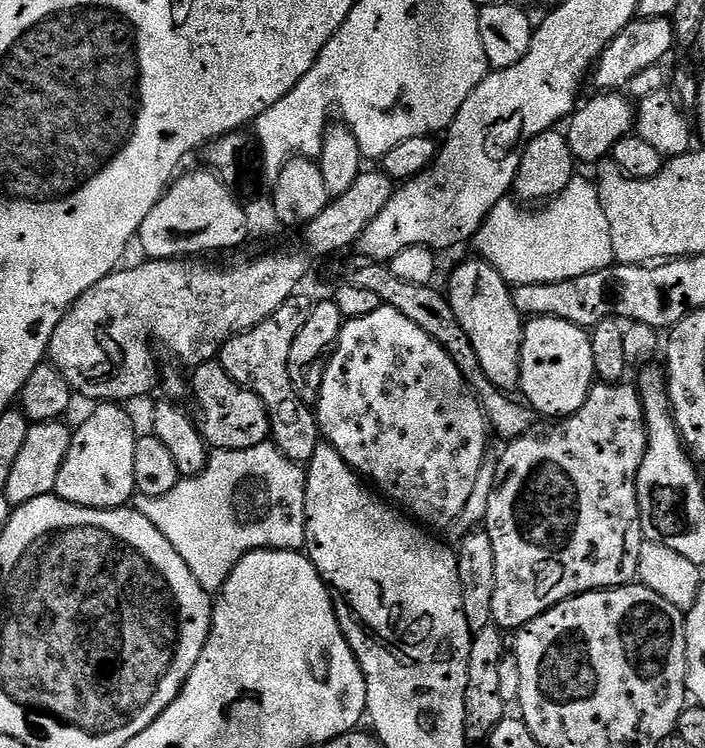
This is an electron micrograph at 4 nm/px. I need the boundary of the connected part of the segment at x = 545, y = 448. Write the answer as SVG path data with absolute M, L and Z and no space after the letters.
M628 382L618 384L593 383L588 392L586 402L582 402L582 410L572 416L563 417L559 422L553 423L549 432L541 436L529 434L519 436L507 445L504 453L499 453L496 462L496 486L490 494L488 509L482 524L486 529L490 546L494 548L494 584L492 586L492 623L501 630L518 630L526 626L534 618L538 618L546 610L566 602L571 596L581 596L584 592L600 592L603 588L620 588L623 584L631 584L637 579L638 558L642 554L642 546L646 542L638 498L636 497L636 479L638 470L642 466L642 458L646 454L648 445L648 431L644 421L644 407L640 401L640 393Z

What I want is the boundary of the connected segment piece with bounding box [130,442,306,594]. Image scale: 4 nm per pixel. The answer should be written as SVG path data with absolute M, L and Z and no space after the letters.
M265 442L258 446L250 446L246 450L216 450L208 457L208 465L197 476L186 476L180 479L174 486L174 490L170 490L170 494L162 494L161 496L141 496L133 495L130 504L136 511L140 512L146 518L150 518L150 522L154 522L154 526L158 526L158 530L162 530L162 534L166 534L166 538L174 550L178 550L178 554L182 554L182 560L186 562L186 566L190 566L190 574L194 574L194 578L198 578L198 582L205 588L209 594L216 594L223 589L224 583L228 581L228 576L234 570L234 566L246 554L257 552L263 548L277 548L283 552L294 552L305 547L304 535L306 534L306 472L303 467L300 468L293 457L288 456L285 452L280 451L275 443Z

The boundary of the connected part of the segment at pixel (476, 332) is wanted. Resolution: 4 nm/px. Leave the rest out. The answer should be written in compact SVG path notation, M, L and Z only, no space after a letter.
M480 258L467 259L451 271L447 280L448 305L454 310L454 318L458 318L462 330L466 330L466 338L470 338L474 354L478 354L486 378L498 389L515 389L520 383L520 344L524 341L524 324L520 311L512 302L510 286L496 268L491 268Z

